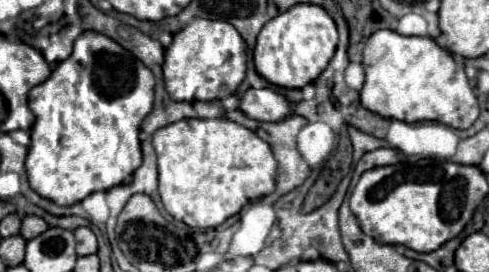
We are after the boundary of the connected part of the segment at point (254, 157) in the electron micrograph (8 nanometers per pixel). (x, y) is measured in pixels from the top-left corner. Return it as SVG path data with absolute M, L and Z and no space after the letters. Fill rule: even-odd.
M184 118L180 122L168 124L154 132L154 150L158 156L158 180L160 198L170 216L182 220L192 228L214 228L226 218L240 212L240 208L262 196L272 194L276 182L276 158L270 146L258 138L252 130L228 120L228 118Z

